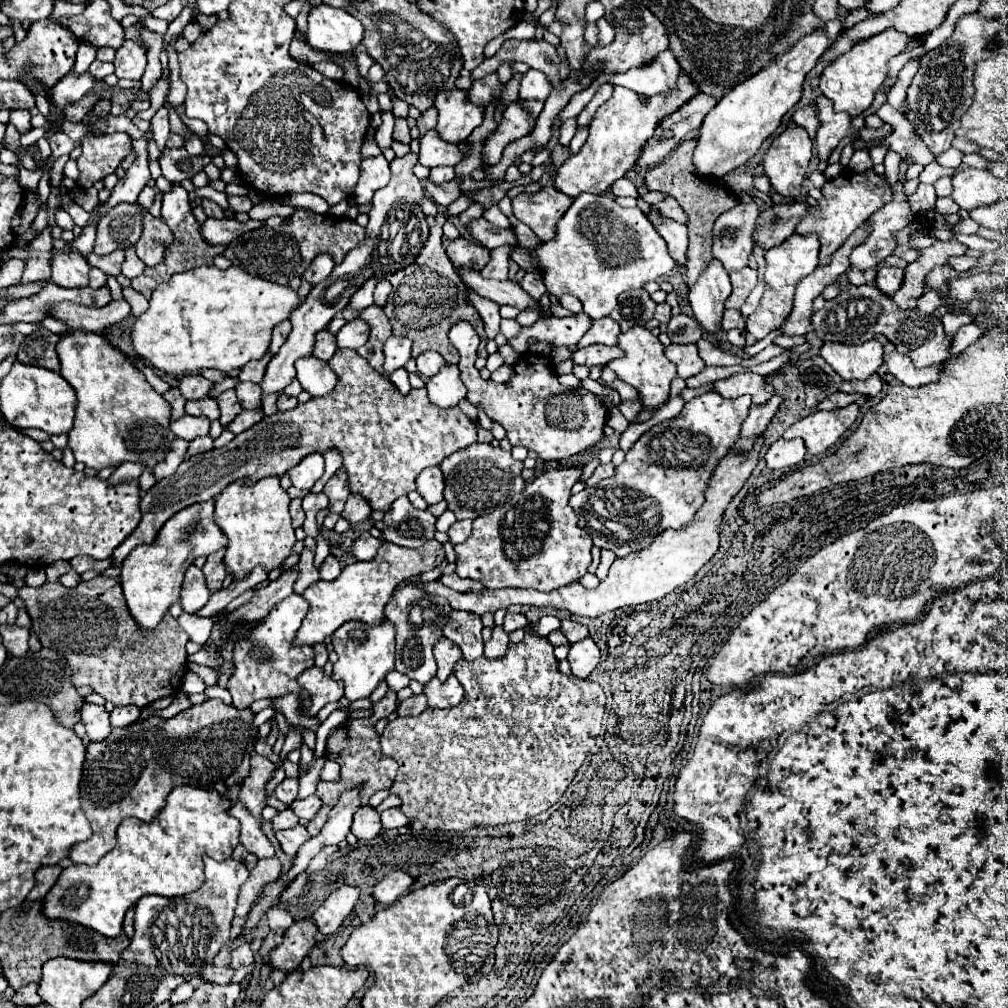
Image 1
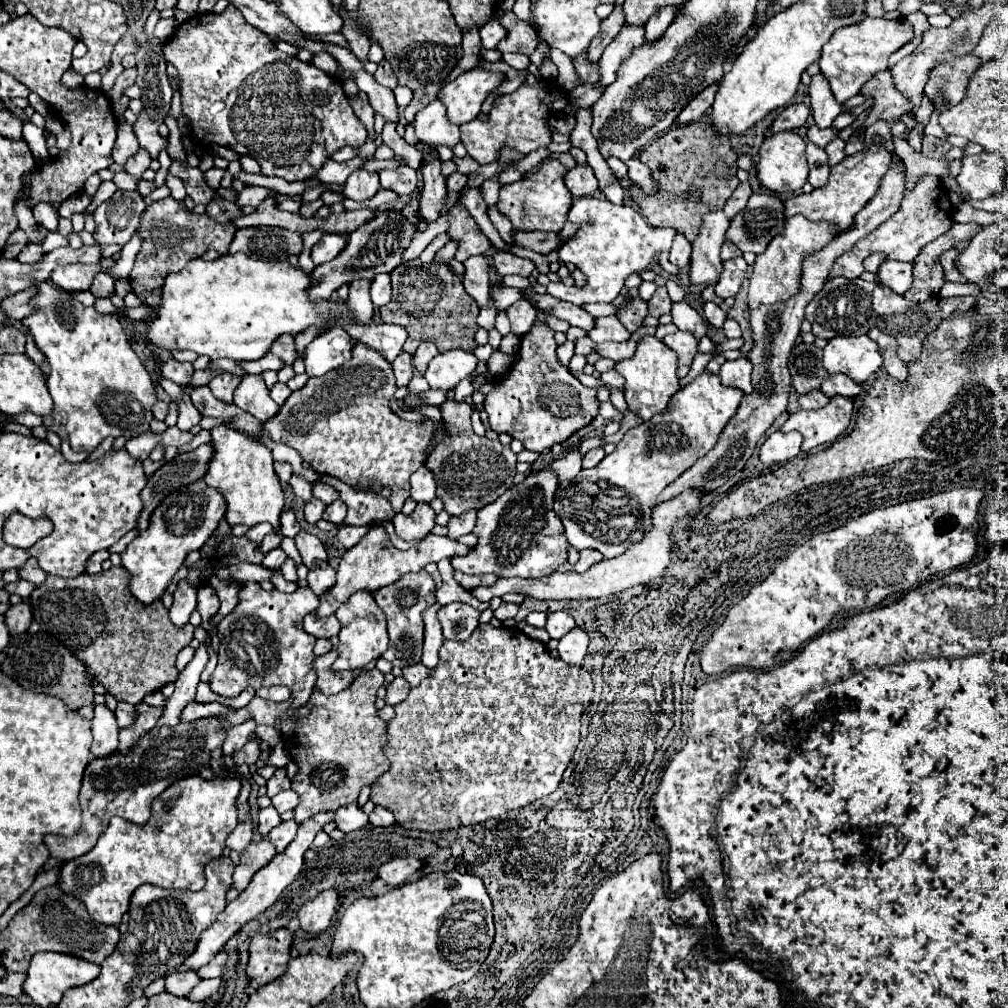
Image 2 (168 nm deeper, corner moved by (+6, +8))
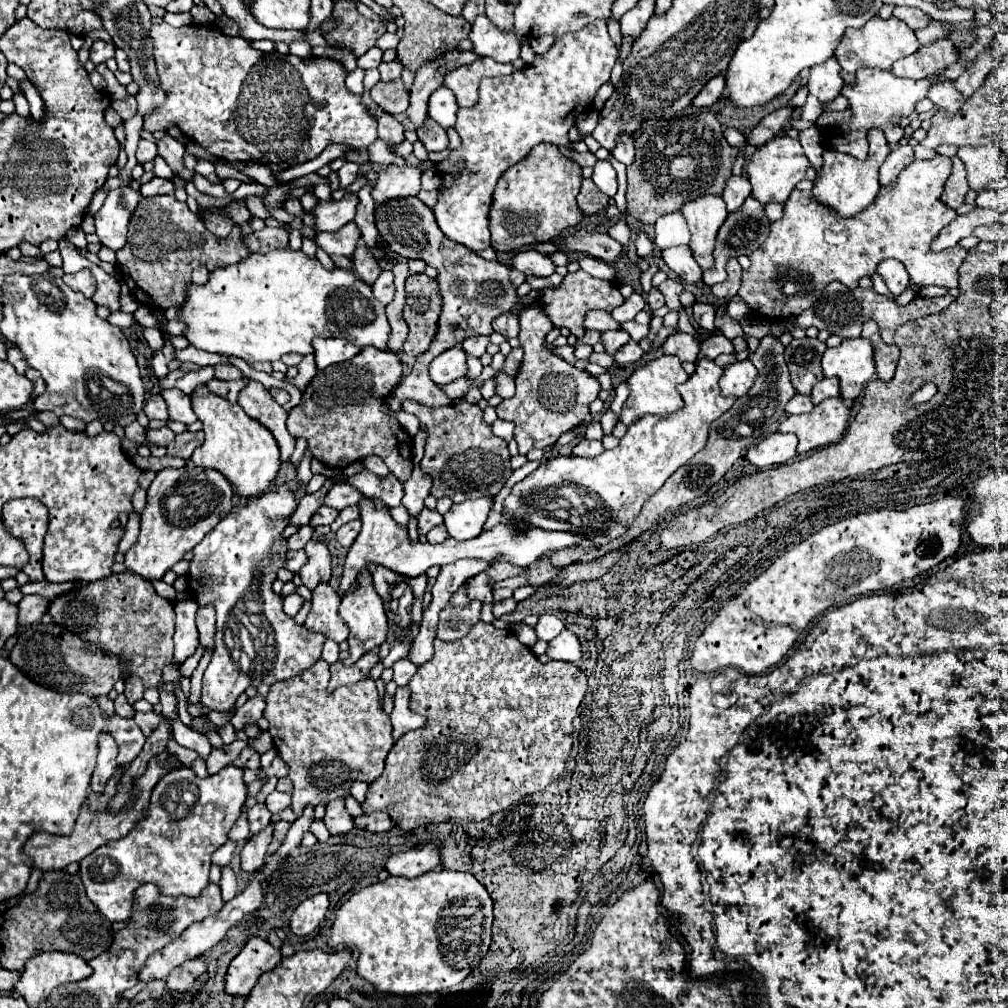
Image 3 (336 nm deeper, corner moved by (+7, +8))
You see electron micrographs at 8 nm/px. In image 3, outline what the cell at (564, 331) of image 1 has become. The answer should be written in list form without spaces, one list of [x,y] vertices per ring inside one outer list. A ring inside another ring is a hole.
[[[634,293],[630,299],[626,299],[626,303],[624,303],[622,307],[616,307],[616,311],[612,311],[612,317],[614,317],[618,323],[624,323],[624,321],[634,319],[634,315],[636,315],[638,311],[642,311],[644,307],[646,307],[644,295]]]

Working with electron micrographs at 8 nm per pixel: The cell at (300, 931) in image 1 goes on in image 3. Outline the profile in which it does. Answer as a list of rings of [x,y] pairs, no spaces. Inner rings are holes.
[[[252,937],[246,943],[246,947],[232,959],[226,971],[224,991],[232,997],[238,997],[238,995],[246,997],[254,987],[254,983],[258,981],[258,977],[270,971],[272,967],[276,967],[280,959],[282,955],[276,947],[272,947],[268,941],[260,937]]]

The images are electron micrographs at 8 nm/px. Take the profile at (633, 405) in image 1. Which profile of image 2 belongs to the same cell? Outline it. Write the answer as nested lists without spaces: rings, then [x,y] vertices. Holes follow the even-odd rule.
[[[607,371],[607,373],[603,373],[601,375],[601,381],[605,383],[605,385],[609,385],[609,387],[615,387],[615,389],[619,389],[619,391],[623,391],[625,389],[625,381],[621,379],[621,375],[617,375],[617,371]]]

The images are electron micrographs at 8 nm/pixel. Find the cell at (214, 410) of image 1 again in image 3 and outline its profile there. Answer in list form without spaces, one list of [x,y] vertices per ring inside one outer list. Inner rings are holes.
[[[242,377],[242,379],[238,379],[238,381],[220,381],[220,379],[212,379],[212,381],[208,381],[206,385],[208,385],[208,389],[210,389],[212,393],[216,393],[216,395],[228,399],[230,403],[236,403],[238,393],[240,393],[240,389],[242,389],[246,383],[248,383],[248,377]]]

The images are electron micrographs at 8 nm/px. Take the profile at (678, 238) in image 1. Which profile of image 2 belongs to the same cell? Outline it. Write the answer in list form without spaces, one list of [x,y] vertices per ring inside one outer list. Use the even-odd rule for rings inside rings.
[[[677,233],[673,239],[671,253],[669,253],[669,261],[675,263],[677,267],[685,269],[689,265],[689,257],[691,257],[691,243],[681,233]]]

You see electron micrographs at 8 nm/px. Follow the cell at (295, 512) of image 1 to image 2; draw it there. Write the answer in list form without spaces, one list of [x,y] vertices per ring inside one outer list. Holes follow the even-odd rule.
[[[287,509],[283,515],[281,515],[281,533],[283,535],[289,535],[289,537],[295,537],[297,531],[301,529],[301,525],[297,523],[297,517],[291,509]]]

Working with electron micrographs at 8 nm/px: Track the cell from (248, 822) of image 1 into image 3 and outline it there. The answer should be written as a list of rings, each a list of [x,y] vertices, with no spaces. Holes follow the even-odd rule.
[[[232,841],[224,843],[224,845],[222,845],[214,855],[212,855],[212,865],[218,865],[218,867],[228,865],[228,863],[230,863],[230,859],[232,859],[234,849],[236,849],[236,843],[232,843]]]

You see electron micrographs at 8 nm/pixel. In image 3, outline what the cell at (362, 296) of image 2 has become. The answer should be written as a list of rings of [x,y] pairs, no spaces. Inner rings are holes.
[[[358,245],[354,255],[352,255],[352,263],[354,263],[354,271],[356,275],[360,275],[360,279],[364,279],[366,283],[374,283],[376,277],[380,275],[380,265],[376,261],[376,257],[372,255],[372,251],[366,245]]]

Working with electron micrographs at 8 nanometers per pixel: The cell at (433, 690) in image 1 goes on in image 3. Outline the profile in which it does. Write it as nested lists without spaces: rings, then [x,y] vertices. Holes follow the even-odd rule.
[[[398,659],[392,665],[392,671],[394,671],[394,683],[406,685],[412,679],[412,675],[418,671],[418,667],[414,663],[408,663],[408,659]]]

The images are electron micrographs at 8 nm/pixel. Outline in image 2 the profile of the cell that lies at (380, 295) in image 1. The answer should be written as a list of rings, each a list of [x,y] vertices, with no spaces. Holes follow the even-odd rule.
[[[375,275],[371,281],[371,301],[375,307],[383,307],[391,301],[389,275]]]

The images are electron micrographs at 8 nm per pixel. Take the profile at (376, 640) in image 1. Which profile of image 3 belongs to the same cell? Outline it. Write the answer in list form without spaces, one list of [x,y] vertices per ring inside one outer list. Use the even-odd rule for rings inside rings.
[[[364,569],[358,577],[356,589],[348,591],[342,597],[340,609],[338,609],[340,617],[348,623],[350,627],[350,637],[348,637],[348,645],[350,645],[350,657],[344,659],[344,665],[352,665],[356,663],[356,659],[360,659],[364,653],[368,653],[372,647],[378,647],[386,641],[386,633],[388,633],[388,623],[386,623],[386,611],[384,611],[384,603],[380,599],[380,595],[374,589],[372,583],[372,575],[368,569]]]

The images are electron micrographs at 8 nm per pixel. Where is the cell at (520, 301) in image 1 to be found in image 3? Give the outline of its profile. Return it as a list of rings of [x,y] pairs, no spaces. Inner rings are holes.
[[[588,311],[586,329],[594,329],[594,331],[604,333],[608,329],[620,329],[620,323],[616,323],[612,319],[612,315],[606,313],[606,311]]]

